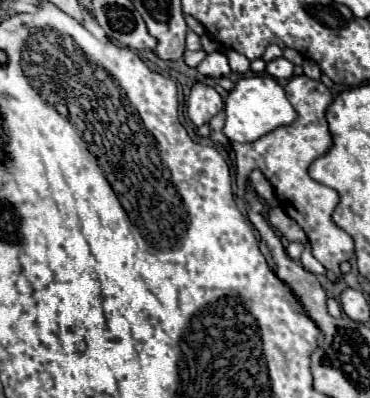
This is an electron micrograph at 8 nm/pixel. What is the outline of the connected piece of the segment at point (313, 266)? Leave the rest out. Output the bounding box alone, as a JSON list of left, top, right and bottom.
[301,244,325,276]

